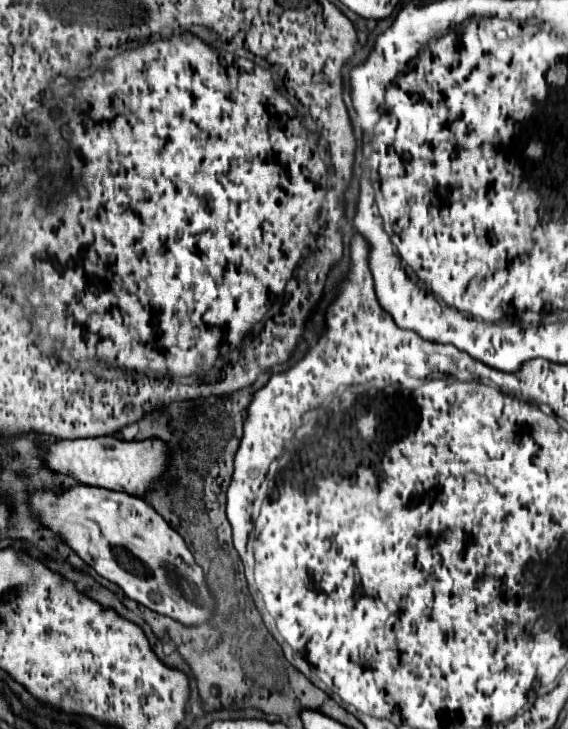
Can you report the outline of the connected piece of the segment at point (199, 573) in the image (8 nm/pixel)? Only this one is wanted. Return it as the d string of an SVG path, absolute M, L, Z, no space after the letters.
M78 485L78 487L64 489L60 493L36 489L26 499L30 503L34 519L38 519L44 529L54 533L68 549L72 549L98 575L116 583L126 593L126 597L138 601L140 605L160 615L172 617L184 625L206 623L210 619L210 609L214 603L204 583L204 571L194 563L194 557L188 551L186 543L180 539L180 535L176 535L176 531L168 527L168 523L164 523L164 519L156 515L152 507L142 503L140 497Z

